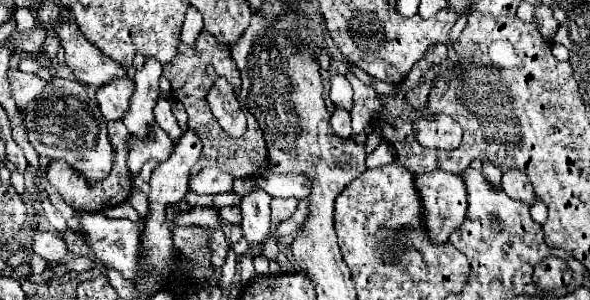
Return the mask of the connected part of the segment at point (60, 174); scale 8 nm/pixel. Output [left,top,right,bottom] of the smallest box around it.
[47,122,133,212]

